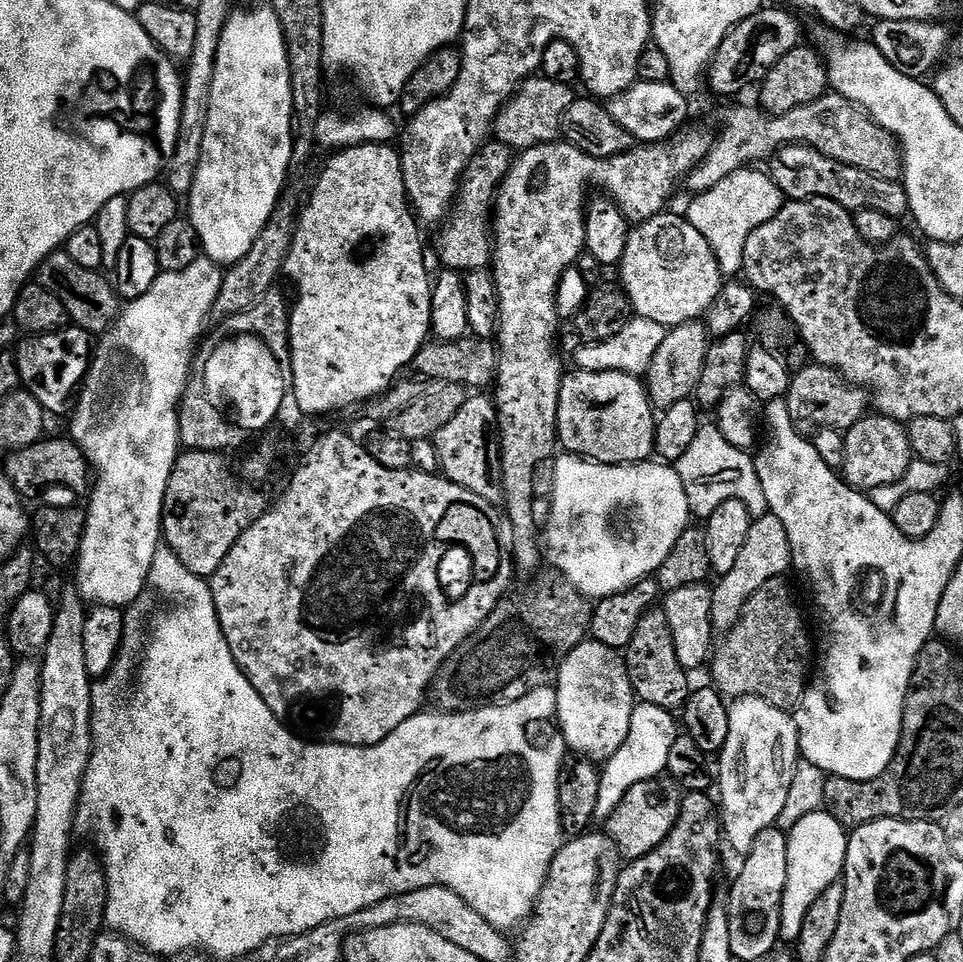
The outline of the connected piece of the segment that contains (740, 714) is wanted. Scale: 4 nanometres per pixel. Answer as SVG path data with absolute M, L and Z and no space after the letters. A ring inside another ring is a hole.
M737 696L727 705L727 710L729 737L718 753L718 811L725 841L736 840L739 836L751 838L759 834L761 828L775 825L778 814L782 814L782 806L776 800L786 800L789 796L794 770L802 759L795 719L785 709L757 696ZM764 792L769 800L761 802L759 816L752 800L762 799Z

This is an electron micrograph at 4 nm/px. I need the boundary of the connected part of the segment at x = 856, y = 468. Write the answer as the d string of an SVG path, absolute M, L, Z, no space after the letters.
M866 414L853 428L843 433L844 472L847 483L857 490L871 490L898 483L914 459L908 429L892 416Z

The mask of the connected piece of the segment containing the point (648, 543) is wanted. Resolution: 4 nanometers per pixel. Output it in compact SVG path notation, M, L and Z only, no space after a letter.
M560 454L555 457L556 465L552 468L552 513L548 516L548 544L546 540L546 560L553 569L561 573L569 584L577 588L579 592L593 601L605 600L607 596L613 596L632 588L639 580L655 577L656 571L666 562L666 554L674 550L674 542L684 540L684 531L688 528L688 520L693 519L690 510L690 502L686 498L686 486L682 486L682 478L676 473L675 467L669 464L656 464L657 462L645 462L642 464L597 464L595 460L585 460L583 456Z

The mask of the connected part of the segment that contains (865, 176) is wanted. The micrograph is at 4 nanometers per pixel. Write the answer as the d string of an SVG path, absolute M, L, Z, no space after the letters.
M790 144L780 149L779 152L775 153L771 157L770 165L772 164L772 168L770 167L770 175L777 184L780 189L784 192L785 197L789 201L793 200L812 200L816 196L818 198L826 198L827 200L833 200L834 202L838 202L843 208L847 208L849 210L857 210L856 208L869 208L872 212L881 212L884 216L905 216L909 215L908 211L908 195L906 194L906 190L904 189L903 183L900 180L887 180L886 178L878 178L874 174L870 174L869 172L863 172L860 168L855 168L854 166L850 166L849 164L843 164L842 162L838 162L834 158L830 158L829 156L823 156L818 150L814 150L813 148L807 148L805 144Z

